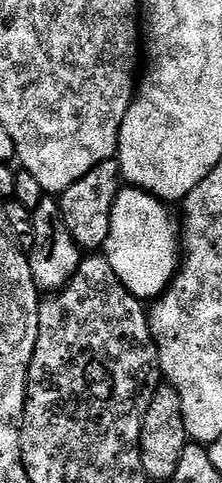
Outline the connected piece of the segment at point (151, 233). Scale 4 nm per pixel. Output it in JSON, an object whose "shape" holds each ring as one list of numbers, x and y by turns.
{"shape":[[122,186,109,214,109,236,103,248,115,277,135,298,152,301,169,288,179,266,179,227,162,200,137,187]]}

